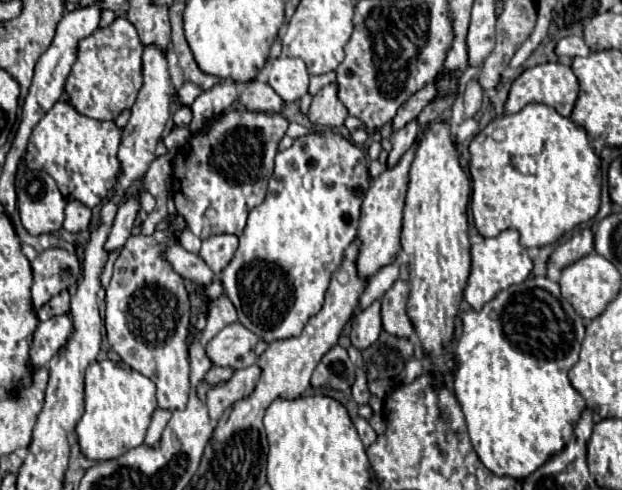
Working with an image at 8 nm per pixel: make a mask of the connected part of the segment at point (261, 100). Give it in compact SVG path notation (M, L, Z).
M251 81L243 87L239 95L239 103L249 111L265 111L265 113L279 113L283 109L283 99L261 81Z

